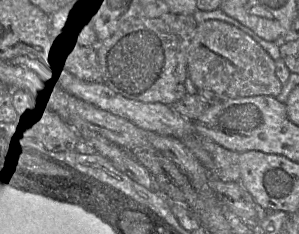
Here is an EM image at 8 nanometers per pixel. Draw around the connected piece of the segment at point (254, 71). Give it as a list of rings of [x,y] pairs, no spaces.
[[[220,20],[197,25],[188,50],[188,80],[197,89],[213,91],[222,100],[252,96],[272,96],[282,92],[275,61],[248,34]]]

